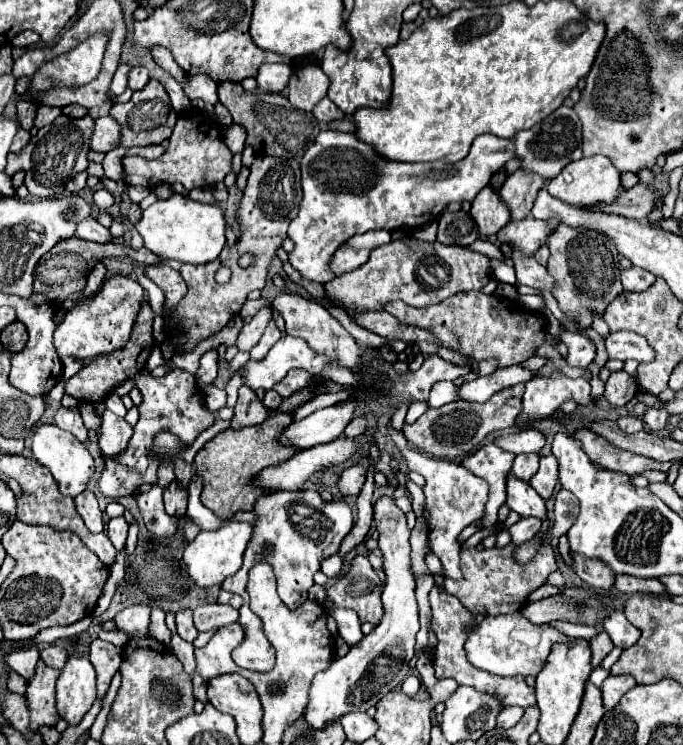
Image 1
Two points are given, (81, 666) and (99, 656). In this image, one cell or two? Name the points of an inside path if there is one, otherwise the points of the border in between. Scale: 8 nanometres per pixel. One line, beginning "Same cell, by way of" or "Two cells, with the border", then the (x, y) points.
Two cells, with the border (86, 654), (96, 671), (96, 692), (98, 696)

